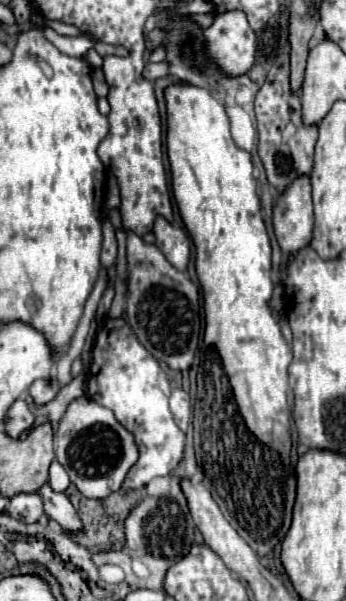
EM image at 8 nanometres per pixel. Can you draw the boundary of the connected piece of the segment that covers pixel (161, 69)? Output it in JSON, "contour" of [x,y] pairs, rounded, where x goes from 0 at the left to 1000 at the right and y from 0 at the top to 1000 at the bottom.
{"contour":[[[471,101],[471,105],[425,105],[419,108],[419,118],[413,118],[413,128],[425,131],[425,135],[448,135],[448,131],[460,131],[460,128],[471,128],[471,125],[483,125],[483,105]]]}

